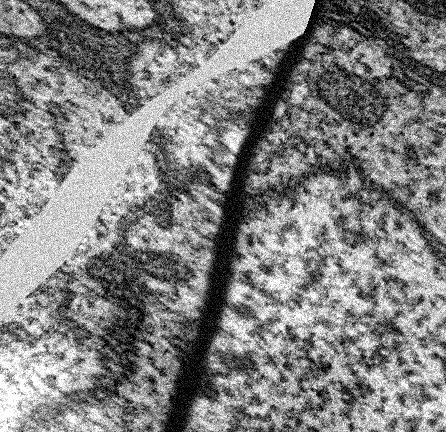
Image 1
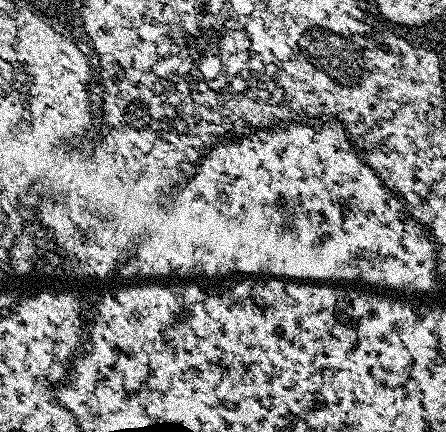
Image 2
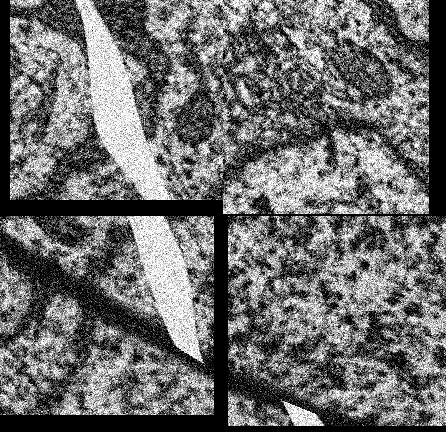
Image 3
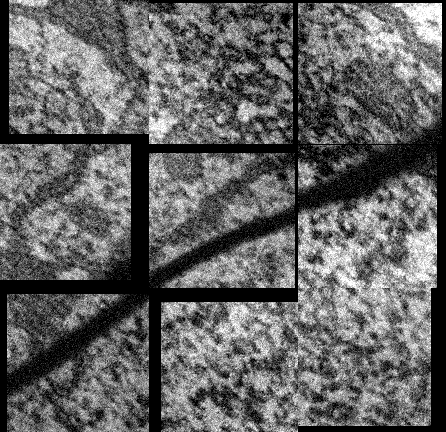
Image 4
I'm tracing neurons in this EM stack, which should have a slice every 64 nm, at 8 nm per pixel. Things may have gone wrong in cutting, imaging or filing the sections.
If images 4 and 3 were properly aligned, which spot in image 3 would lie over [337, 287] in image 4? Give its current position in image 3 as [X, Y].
[372, 308]

